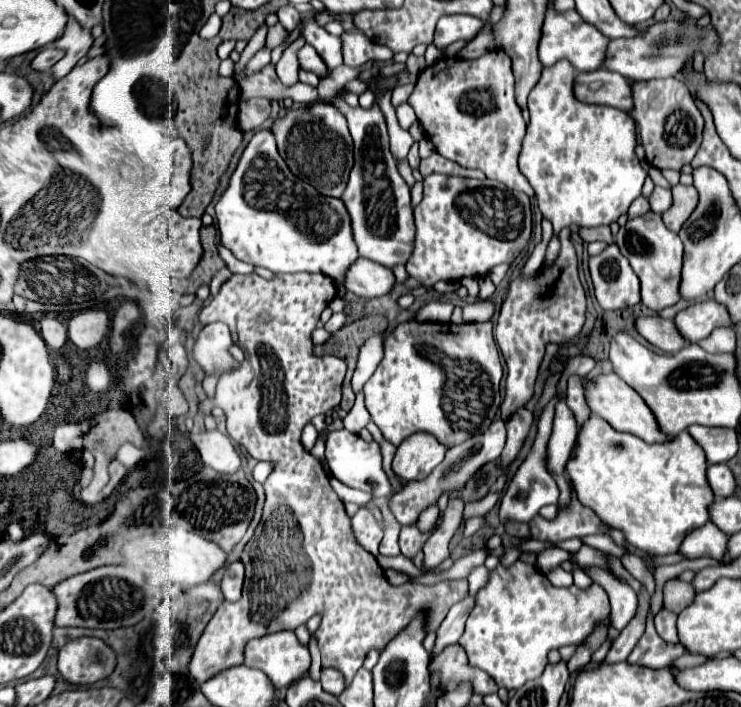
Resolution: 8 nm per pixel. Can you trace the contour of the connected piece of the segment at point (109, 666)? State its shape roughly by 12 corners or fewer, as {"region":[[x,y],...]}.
{"region":[[99,637],[59,651],[59,671],[75,685],[107,679],[117,653]]}

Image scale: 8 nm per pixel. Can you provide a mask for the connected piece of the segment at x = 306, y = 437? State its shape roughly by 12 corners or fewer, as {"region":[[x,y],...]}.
{"region":[[309,423],[303,429],[301,443],[311,451],[317,429]]}

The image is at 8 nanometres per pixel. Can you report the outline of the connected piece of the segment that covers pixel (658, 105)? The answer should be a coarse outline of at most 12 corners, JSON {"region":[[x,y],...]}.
{"region":[[681,79],[633,83],[639,139],[659,169],[689,165],[703,117]]}

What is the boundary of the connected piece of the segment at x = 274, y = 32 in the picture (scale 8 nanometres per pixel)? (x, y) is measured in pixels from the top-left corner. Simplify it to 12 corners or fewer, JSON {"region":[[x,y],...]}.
{"region":[[281,23],[269,27],[267,47],[279,47],[287,37]]}

